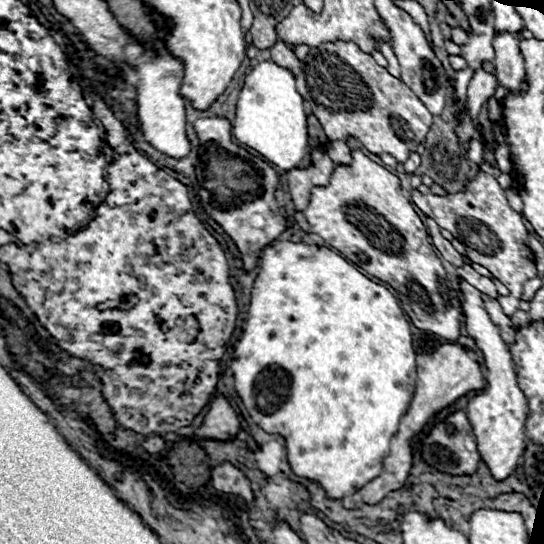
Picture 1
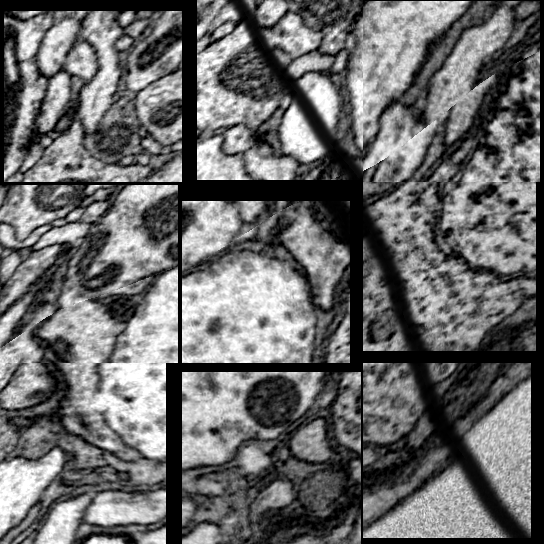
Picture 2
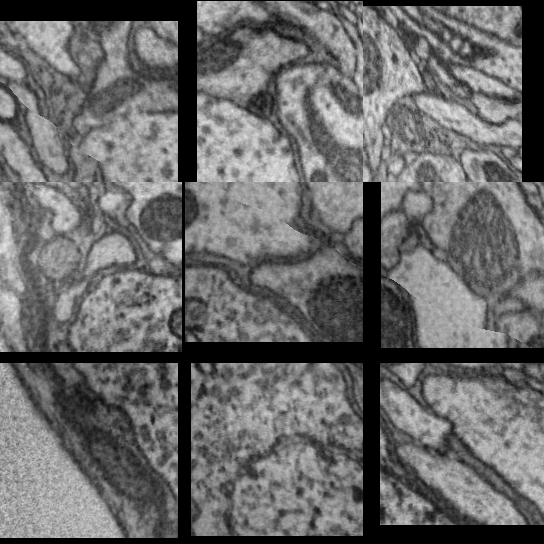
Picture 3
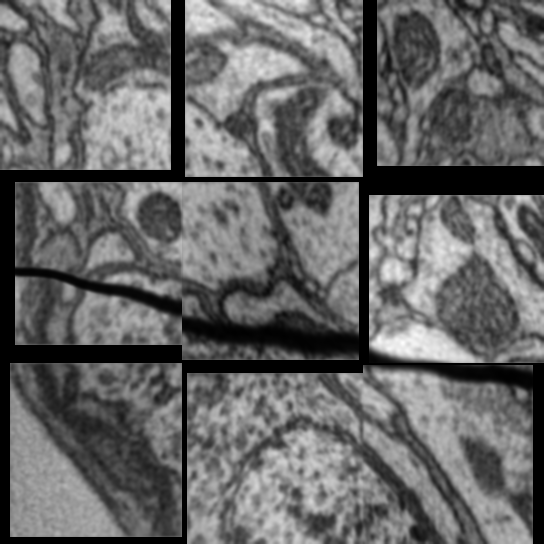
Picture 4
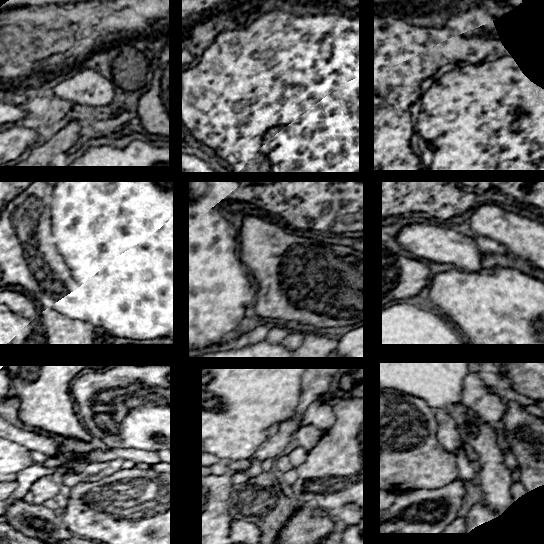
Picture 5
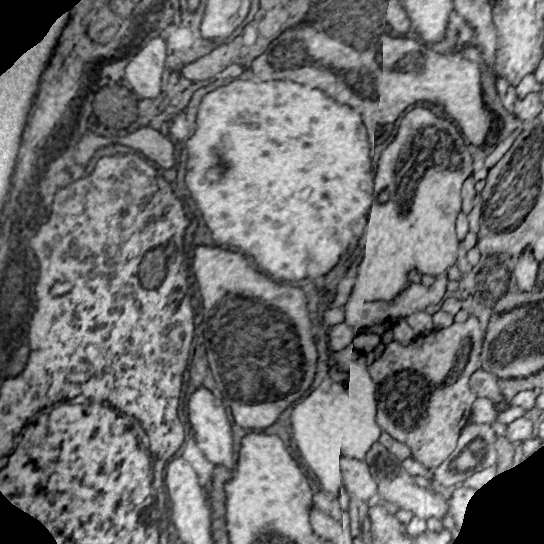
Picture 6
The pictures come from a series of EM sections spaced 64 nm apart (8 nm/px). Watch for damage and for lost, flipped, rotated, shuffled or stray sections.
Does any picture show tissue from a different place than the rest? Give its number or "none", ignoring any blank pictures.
none

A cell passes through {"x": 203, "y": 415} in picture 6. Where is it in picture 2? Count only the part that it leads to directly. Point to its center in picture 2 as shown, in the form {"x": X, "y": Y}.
{"x": 405, "y": 154}

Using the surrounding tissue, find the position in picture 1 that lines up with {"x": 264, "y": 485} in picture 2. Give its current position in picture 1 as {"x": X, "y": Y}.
{"x": 245, "y": 481}

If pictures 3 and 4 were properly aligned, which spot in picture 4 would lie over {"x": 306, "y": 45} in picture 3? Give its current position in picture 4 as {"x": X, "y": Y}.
{"x": 295, "y": 67}

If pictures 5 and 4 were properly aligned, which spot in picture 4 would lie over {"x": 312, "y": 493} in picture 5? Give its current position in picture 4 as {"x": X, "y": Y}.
{"x": 460, "y": 205}

